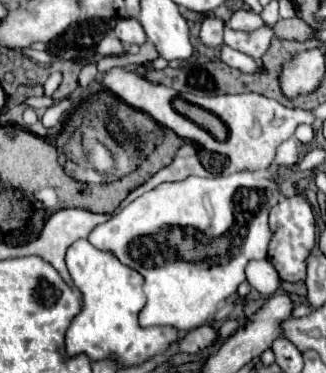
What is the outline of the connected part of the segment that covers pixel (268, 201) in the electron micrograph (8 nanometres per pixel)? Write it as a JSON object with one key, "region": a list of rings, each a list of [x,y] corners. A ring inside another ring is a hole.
{"region":[[[239,171],[227,177],[187,177],[185,181],[179,181],[179,183],[163,183],[157,189],[129,203],[123,211],[113,215],[109,221],[95,227],[89,235],[89,243],[101,251],[111,251],[119,261],[123,261],[123,265],[127,265],[129,269],[135,269],[145,279],[143,289],[147,293],[147,305],[139,313],[139,325],[143,327],[167,325],[185,333],[207,323],[207,319],[215,315],[219,303],[237,291],[239,283],[245,281],[245,265],[251,259],[267,257],[267,247],[273,237],[271,227],[269,227],[269,211],[271,207],[279,203],[279,197],[281,197],[279,185],[271,181],[269,177],[259,175],[255,171]],[[173,227],[181,227],[181,229],[191,227],[195,231],[201,231],[209,239],[221,239],[223,253],[215,255],[215,259],[205,257],[201,261],[187,261],[187,259],[181,259],[179,255],[175,255],[173,259],[165,257],[157,241],[151,243],[149,239]]]}

